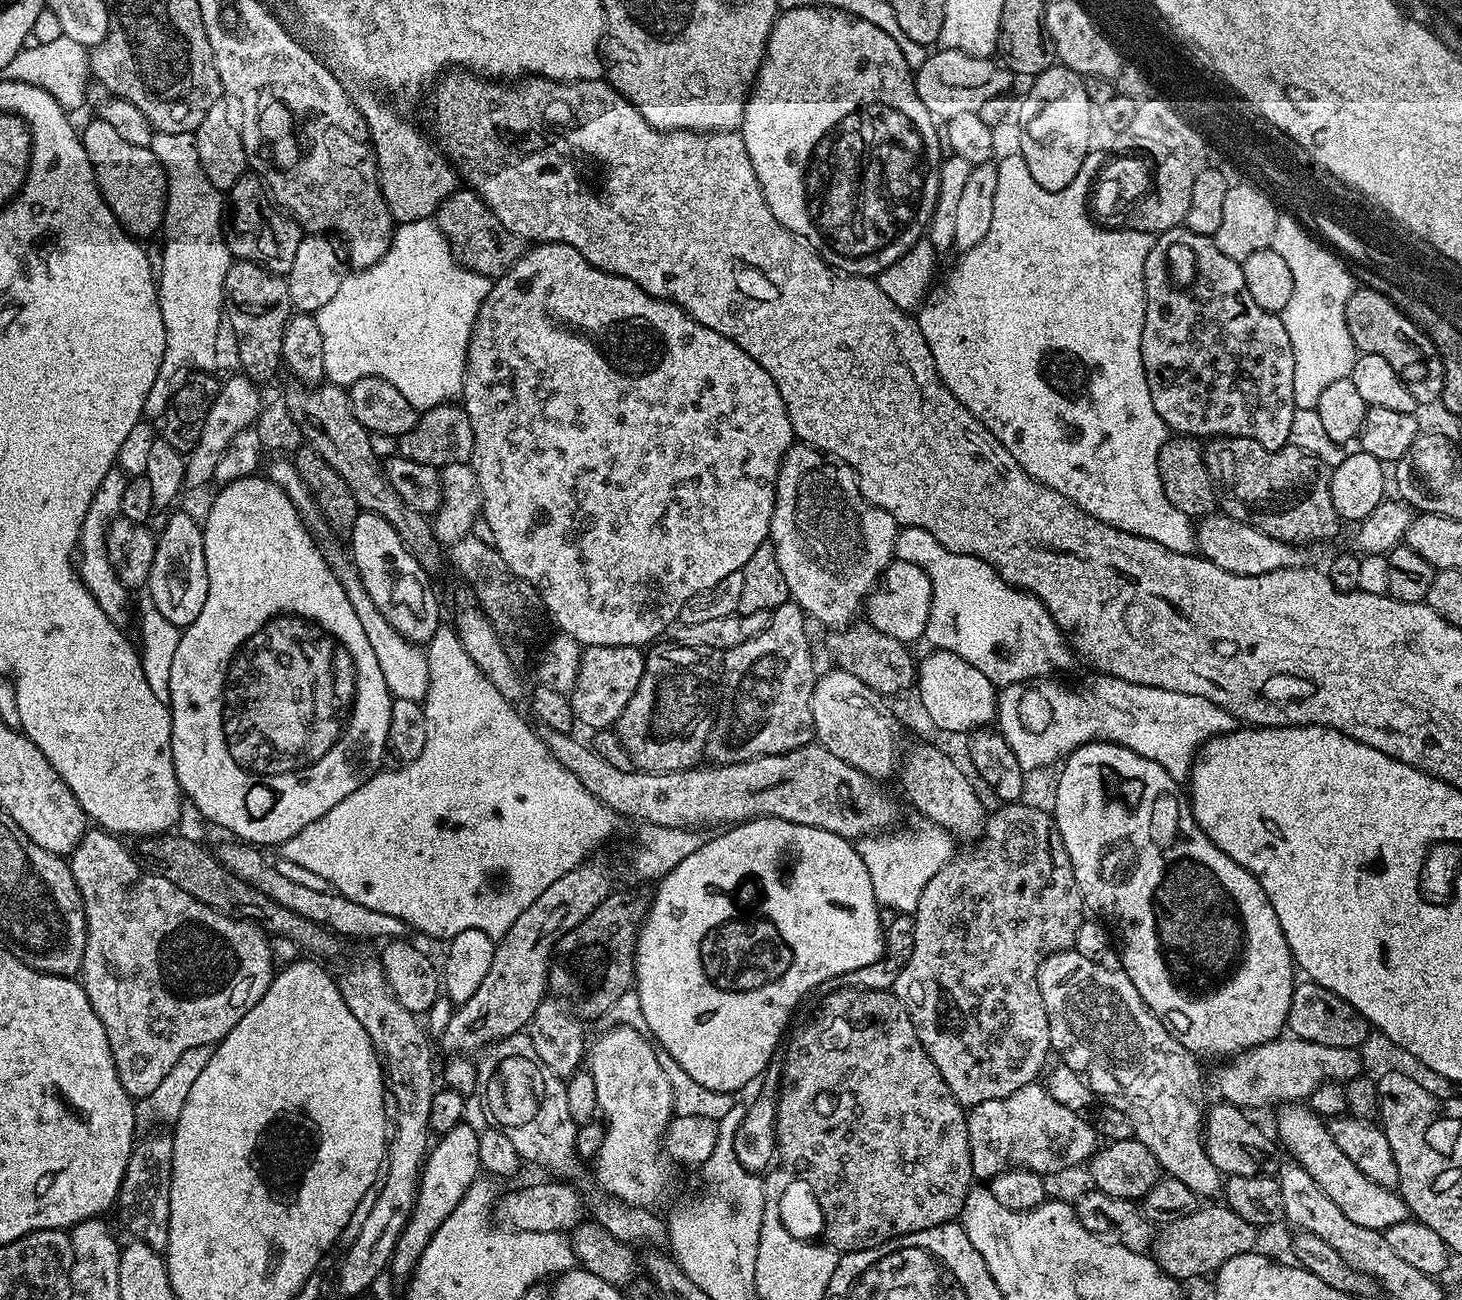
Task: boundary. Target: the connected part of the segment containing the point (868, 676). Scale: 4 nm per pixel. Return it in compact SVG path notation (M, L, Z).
M853 622L839 630L833 631L828 640L828 648L832 651L835 667L846 670L858 678L858 682L866 682L870 690L879 692L885 698L892 698L895 692L903 688L913 687L918 676L918 668L912 664L909 645L898 638L890 638L890 634L882 634L874 625L867 622Z

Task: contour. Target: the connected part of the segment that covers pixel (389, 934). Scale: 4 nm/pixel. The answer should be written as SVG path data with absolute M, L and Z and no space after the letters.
M231 842L225 846L221 852L218 852L218 859L230 874L242 878L250 886L262 890L266 898L294 910L302 918L312 920L316 924L323 924L325 928L336 933L341 938L354 936L364 940L380 940L379 942L391 942L399 940L409 935L408 925L402 922L402 918L393 918L387 912L378 914L378 910L370 910L370 906L362 906L354 902L351 896L341 896L335 890L323 892L322 890L310 890L308 886L301 886L298 883L290 882L290 878L278 874L275 863L270 862L263 856L259 847L253 846L247 842Z

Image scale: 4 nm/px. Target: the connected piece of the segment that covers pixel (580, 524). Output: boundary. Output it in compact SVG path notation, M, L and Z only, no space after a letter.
M533 243L520 255L518 262L514 262L514 266L510 266L510 270L495 277L492 288L486 294L486 298L478 310L476 325L468 343L462 406L470 418L470 430L474 430L474 454L470 463L478 478L482 520L483 523L484 520L488 523L489 534L487 533L487 535L498 550L498 554L502 554L506 566L510 566L510 570L514 570L514 574L518 574L518 578L525 580L540 595L543 611L552 615L553 622L557 624L555 627L570 638L577 640L582 646L640 648L659 641L663 637L660 635L664 631L665 635L680 620L680 608L683 604L690 602L690 598L694 598L694 594L702 594L702 590L710 590L710 586L718 586L718 582L722 582L722 578L726 578L726 574L739 572L741 568L746 566L746 562L750 562L750 554L754 554L754 550L758 550L758 546L762 546L769 539L772 531L774 502L776 501L778 470L785 454L794 443L790 418L786 414L786 402L782 402L782 394L778 394L778 386L774 386L774 378L770 378L770 374L766 374L766 370L762 370L762 366L758 366L758 362L754 358L750 358L750 354L746 354L746 350L742 350L734 342L730 342L730 338L702 326L697 320L687 316L671 300L660 300L646 290L642 290L634 282L594 267L590 262L586 262L586 258L582 258L582 254L578 254L578 250L574 250L574 246Z

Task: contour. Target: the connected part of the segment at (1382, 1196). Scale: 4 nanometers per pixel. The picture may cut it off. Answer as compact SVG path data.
M1284 1106L1279 1112L1276 1128L1280 1131L1281 1142L1292 1151L1291 1159L1302 1165L1314 1182L1318 1182L1322 1194L1326 1194L1326 1198L1330 1198L1330 1202L1350 1218L1350 1222L1358 1222L1358 1226L1378 1232L1409 1219L1410 1213L1403 1198L1393 1189L1378 1186L1378 1182L1366 1178L1366 1174L1362 1174L1362 1170L1358 1170L1342 1150L1338 1150L1328 1124L1311 1108Z

